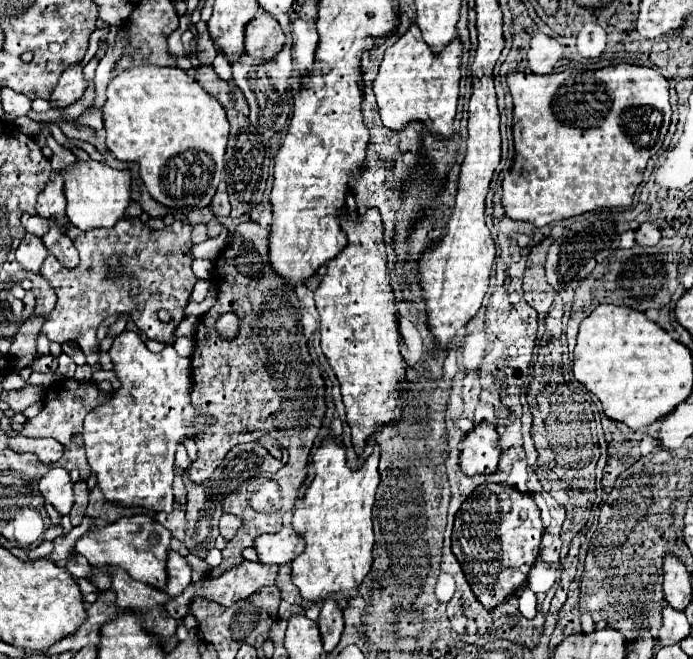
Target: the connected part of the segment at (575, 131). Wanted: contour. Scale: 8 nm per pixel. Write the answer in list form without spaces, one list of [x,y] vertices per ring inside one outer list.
[[[610,65],[604,69],[594,69],[594,71],[576,71],[576,69],[566,69],[562,73],[552,73],[552,75],[526,75],[526,73],[510,73],[508,75],[508,87],[510,95],[514,99],[514,119],[512,119],[512,133],[514,133],[514,147],[516,147],[516,157],[512,171],[504,175],[502,181],[502,203],[506,209],[506,215],[510,219],[518,221],[528,221],[536,227],[550,225],[552,221],[560,219],[570,219],[600,207],[630,207],[632,197],[636,193],[636,187],[642,183],[642,175],[646,169],[648,159],[662,147],[662,141],[668,133],[670,125],[670,101],[668,101],[668,81],[650,67],[640,67],[640,65]]]

